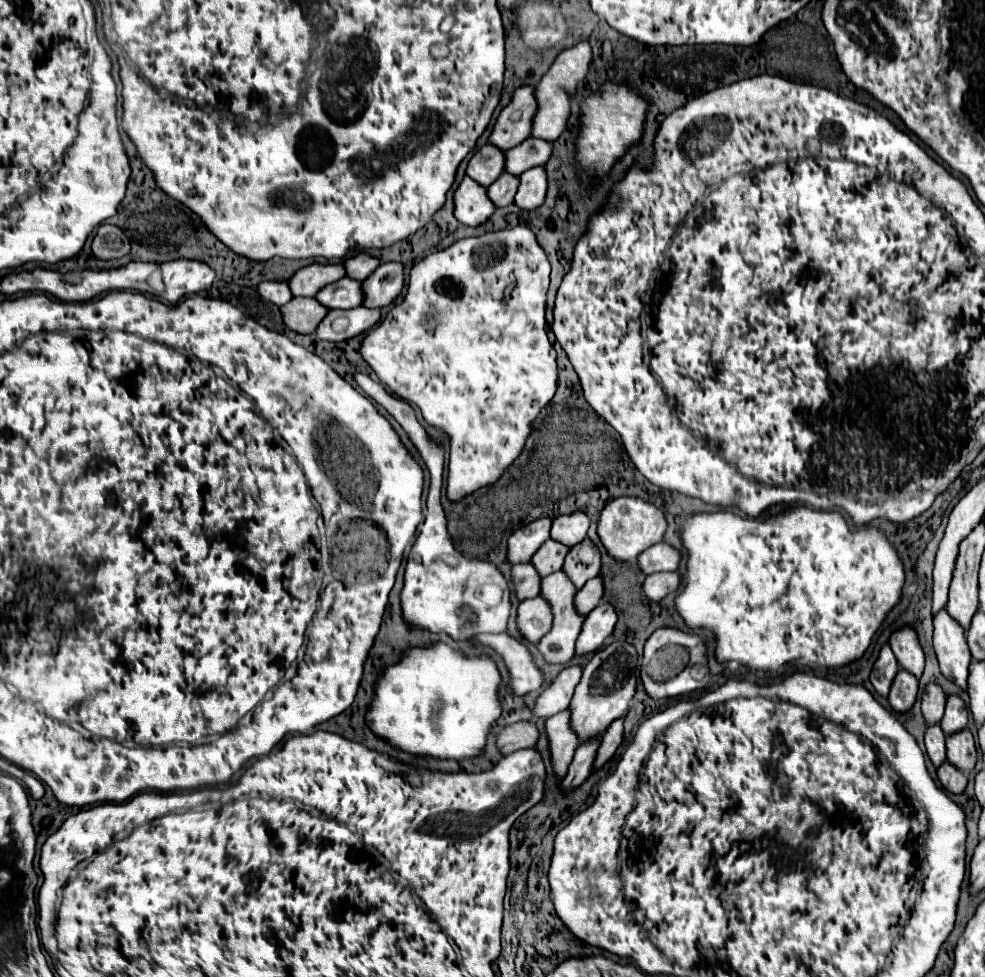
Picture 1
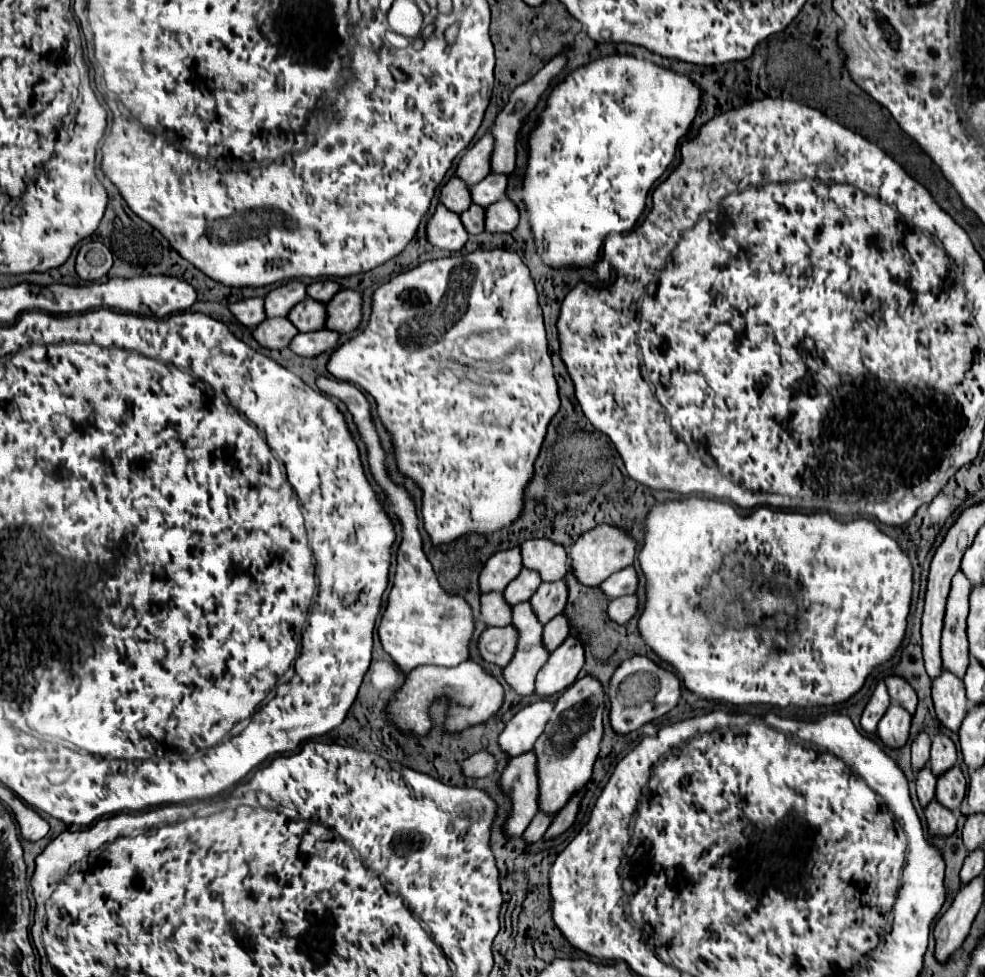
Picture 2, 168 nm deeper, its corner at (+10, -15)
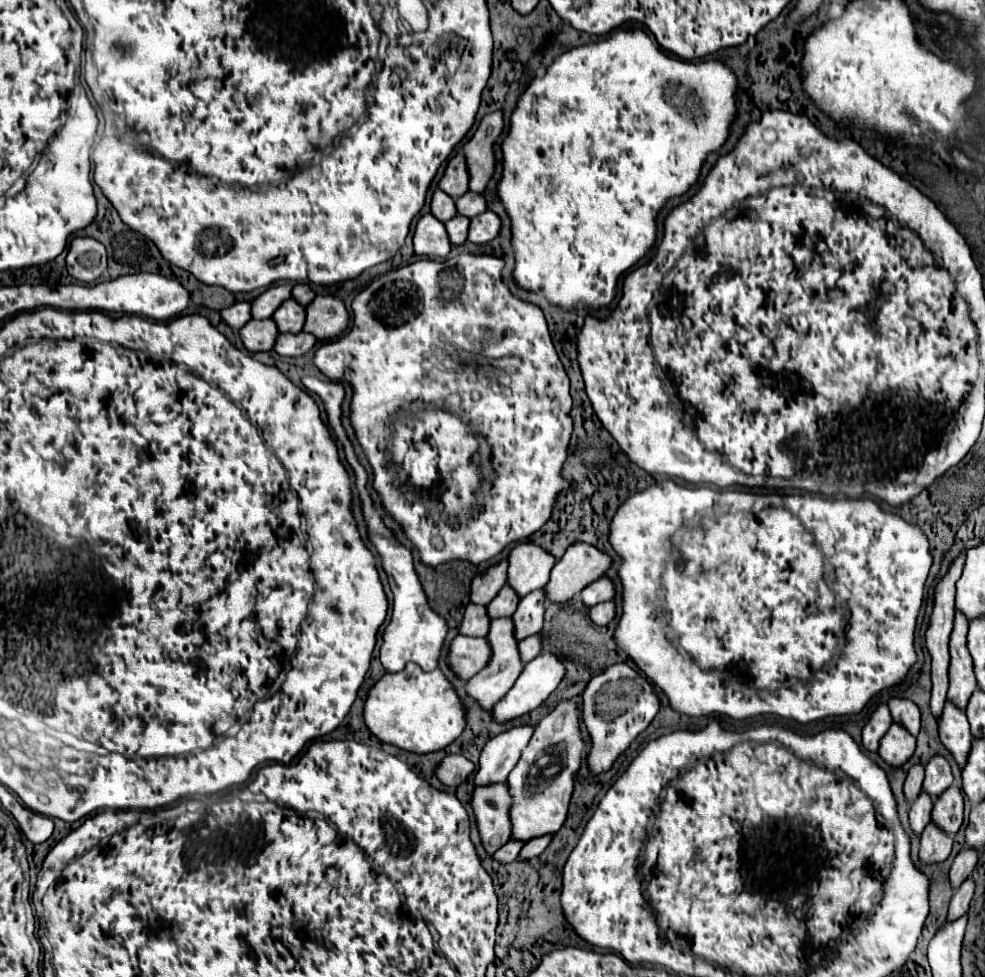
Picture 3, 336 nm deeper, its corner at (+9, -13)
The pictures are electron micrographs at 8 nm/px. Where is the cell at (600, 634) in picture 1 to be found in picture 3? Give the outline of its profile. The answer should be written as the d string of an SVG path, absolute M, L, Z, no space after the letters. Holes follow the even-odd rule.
M540 653L534 661L524 665L524 669L518 675L518 681L514 683L514 687L506 693L506 697L502 697L502 701L498 701L492 707L494 723L508 723L512 719L518 719L518 717L530 713L530 711L534 711L536 707L540 707L548 699L548 695L558 687L564 673L566 673L566 669L564 669L564 663L562 663L560 657L556 657L552 653Z

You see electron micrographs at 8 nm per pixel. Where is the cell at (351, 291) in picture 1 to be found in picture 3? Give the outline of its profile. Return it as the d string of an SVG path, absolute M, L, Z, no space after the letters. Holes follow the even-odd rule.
M286 299L276 311L274 311L274 323L280 333L300 333L304 327L306 311L302 305L298 305L292 299Z

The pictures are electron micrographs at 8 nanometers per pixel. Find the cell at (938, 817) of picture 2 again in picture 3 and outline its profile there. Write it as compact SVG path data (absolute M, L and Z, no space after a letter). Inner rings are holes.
M928 825L920 837L918 857L924 863L942 863L948 859L952 849L952 837L942 833L936 825Z

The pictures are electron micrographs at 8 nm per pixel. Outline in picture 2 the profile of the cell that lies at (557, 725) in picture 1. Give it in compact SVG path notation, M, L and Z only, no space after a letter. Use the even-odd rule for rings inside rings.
M533 749L525 755L513 757L503 771L501 785L513 797L513 811L505 825L507 835L523 835L537 815L537 757Z

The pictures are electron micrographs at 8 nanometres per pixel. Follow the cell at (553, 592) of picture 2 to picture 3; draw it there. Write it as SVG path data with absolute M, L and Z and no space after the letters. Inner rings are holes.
M534 591L530 597L520 599L518 609L512 615L514 621L514 637L518 641L536 635L542 631L542 617L544 617L544 593Z

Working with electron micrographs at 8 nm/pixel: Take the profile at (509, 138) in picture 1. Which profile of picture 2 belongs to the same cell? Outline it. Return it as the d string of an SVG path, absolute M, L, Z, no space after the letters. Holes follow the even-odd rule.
M489 131L471 149L465 151L455 175L461 177L467 185L479 183L485 175L491 173L489 171L489 157L493 155L493 147L495 147L495 139L493 139L493 133Z

